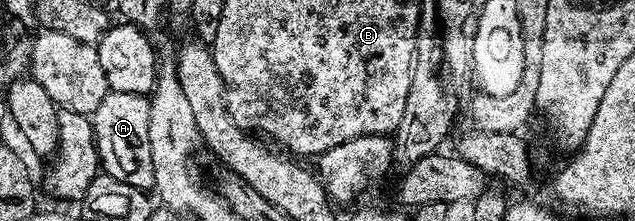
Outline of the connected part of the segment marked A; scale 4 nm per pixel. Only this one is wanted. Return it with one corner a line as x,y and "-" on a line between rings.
107,90
104,101
100,101
92,117
101,170
116,177
116,181
124,181
124,185
153,188
152,145
148,145
149,116
150,100
147,96

